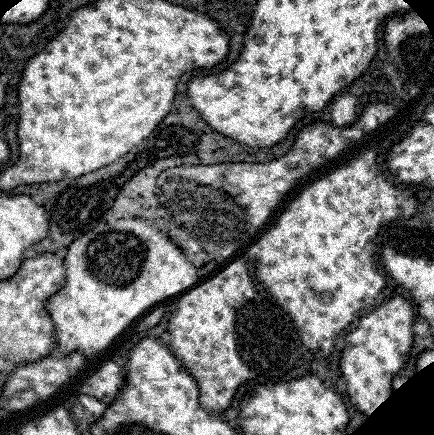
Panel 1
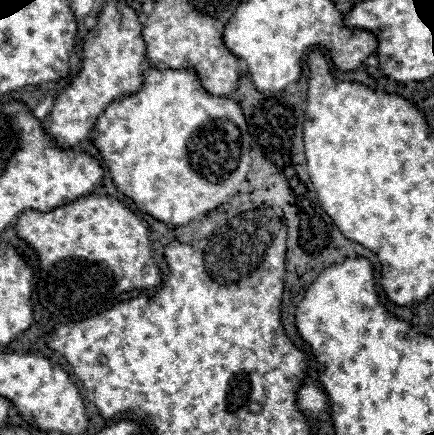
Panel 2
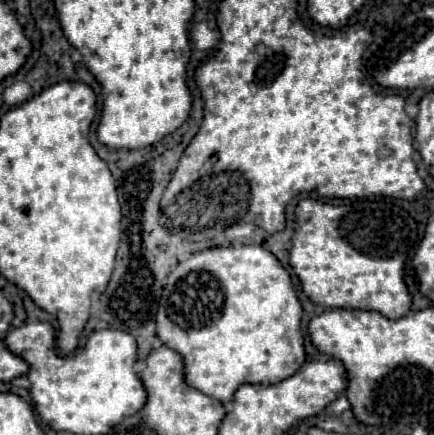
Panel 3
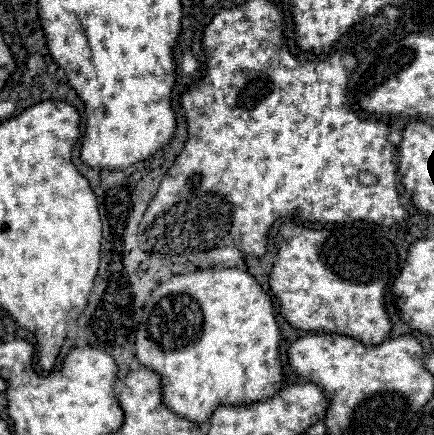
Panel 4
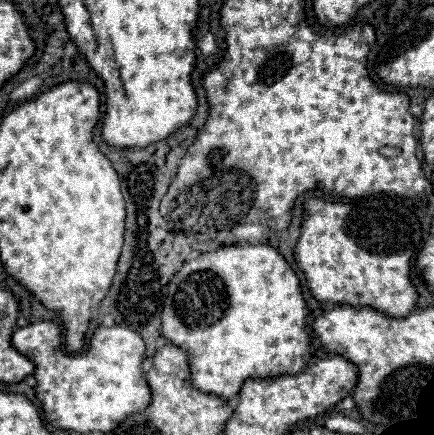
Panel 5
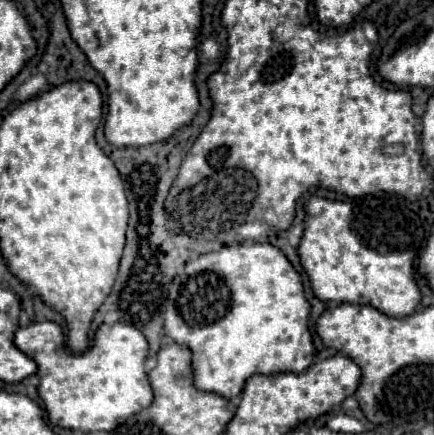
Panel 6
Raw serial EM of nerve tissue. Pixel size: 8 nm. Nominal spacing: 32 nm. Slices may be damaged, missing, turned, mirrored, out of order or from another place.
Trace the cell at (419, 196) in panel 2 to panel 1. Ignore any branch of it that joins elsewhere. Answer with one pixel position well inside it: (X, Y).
(103, 85)

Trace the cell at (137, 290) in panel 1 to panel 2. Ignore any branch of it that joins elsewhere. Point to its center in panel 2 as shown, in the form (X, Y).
(179, 153)

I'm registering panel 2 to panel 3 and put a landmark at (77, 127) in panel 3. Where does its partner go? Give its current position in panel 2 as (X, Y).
(390, 264)

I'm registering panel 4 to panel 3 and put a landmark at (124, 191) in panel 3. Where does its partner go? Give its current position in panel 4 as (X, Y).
(103, 211)

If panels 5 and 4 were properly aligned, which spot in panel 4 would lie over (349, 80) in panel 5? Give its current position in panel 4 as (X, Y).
(331, 106)

